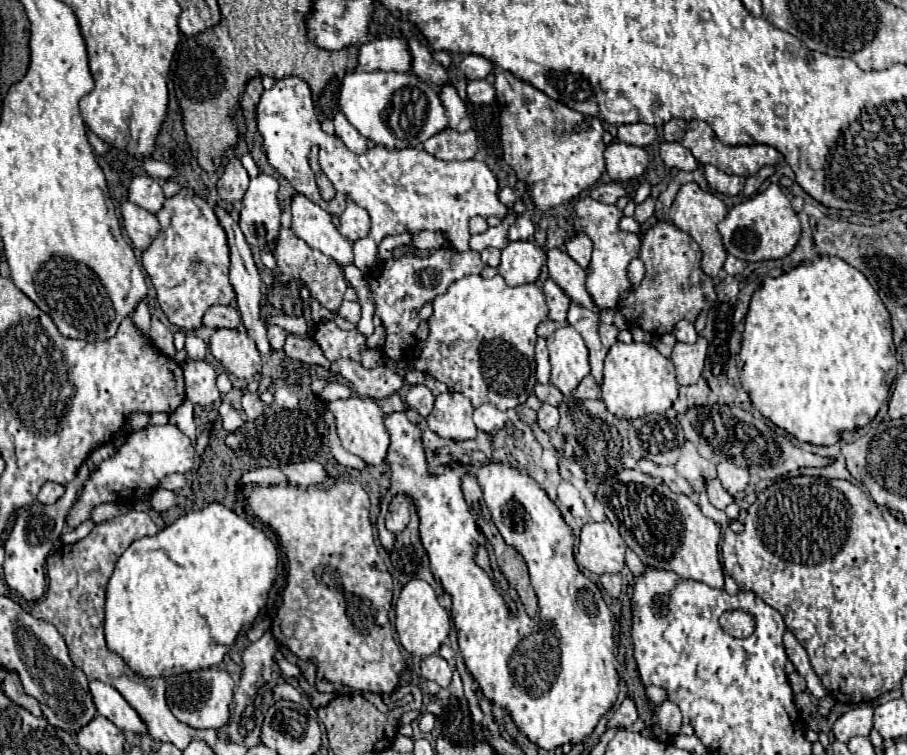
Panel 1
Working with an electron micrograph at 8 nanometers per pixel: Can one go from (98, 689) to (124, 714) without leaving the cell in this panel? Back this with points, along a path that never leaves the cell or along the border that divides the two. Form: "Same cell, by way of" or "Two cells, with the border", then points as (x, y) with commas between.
Same cell, by way of (110, 696)

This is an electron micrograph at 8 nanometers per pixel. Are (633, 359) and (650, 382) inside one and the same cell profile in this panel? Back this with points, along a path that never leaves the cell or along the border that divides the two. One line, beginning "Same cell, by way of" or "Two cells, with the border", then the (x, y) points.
Same cell, by way of (642, 369)

